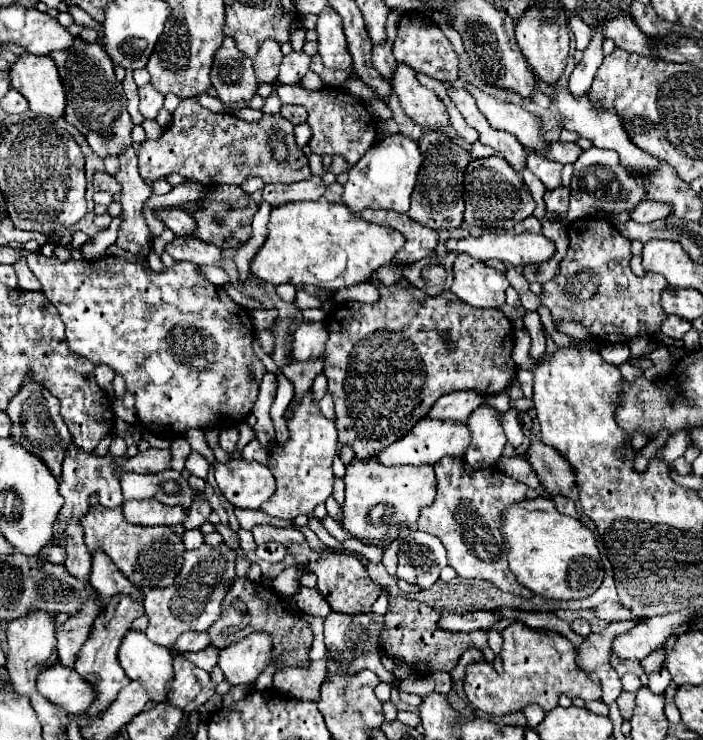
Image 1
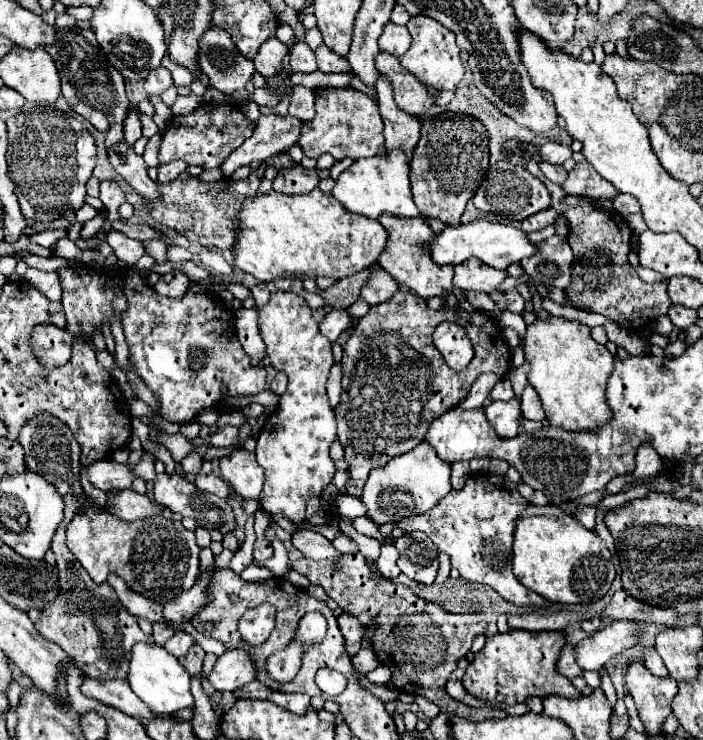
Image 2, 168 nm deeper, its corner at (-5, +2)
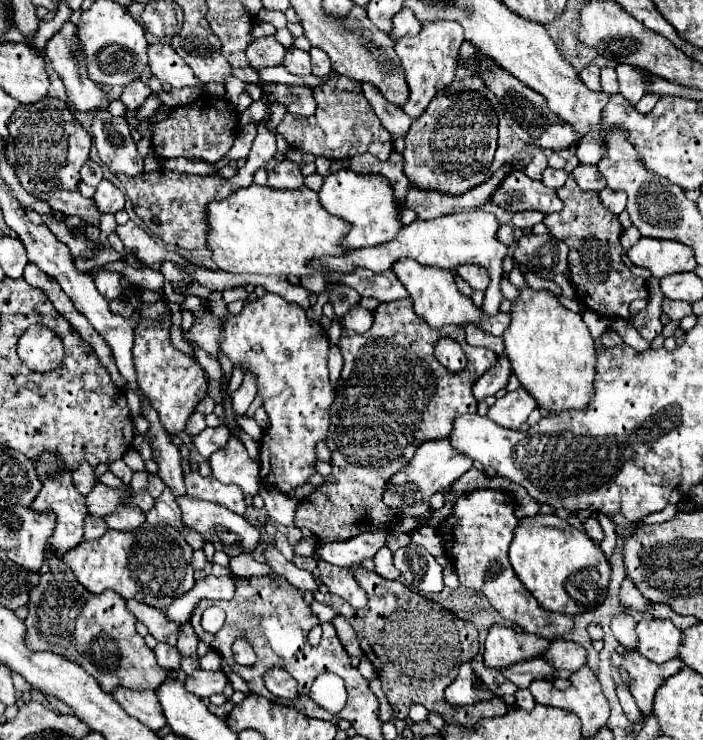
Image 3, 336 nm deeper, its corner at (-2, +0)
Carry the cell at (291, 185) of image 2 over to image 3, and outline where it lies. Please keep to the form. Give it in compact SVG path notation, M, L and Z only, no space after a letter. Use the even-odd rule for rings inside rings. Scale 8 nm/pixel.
M288 158L280 160L278 166L268 174L268 186L270 188L284 188L284 190L296 190L304 186L304 174L300 172L300 166L290 162Z

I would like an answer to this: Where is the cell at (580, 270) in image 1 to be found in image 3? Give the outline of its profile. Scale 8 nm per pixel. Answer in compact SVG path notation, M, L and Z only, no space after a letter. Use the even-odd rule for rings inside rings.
M572 176L566 180L562 188L556 190L556 194L564 202L564 208L562 212L548 214L544 218L544 224L550 228L554 238L564 238L564 242L570 248L568 268L572 274L578 300L582 304L586 302L590 310L602 314L604 318L628 320L630 302L636 298L648 300L648 292L646 292L646 280L634 276L620 258L622 226L618 222L618 216L602 206L596 192L580 190L572 180Z

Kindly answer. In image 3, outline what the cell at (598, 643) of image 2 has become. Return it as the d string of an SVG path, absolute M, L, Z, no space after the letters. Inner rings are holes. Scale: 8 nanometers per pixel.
M554 640L548 648L546 654L542 654L542 658L546 658L548 662L552 662L556 668L564 668L570 672L576 672L578 668L586 666L588 662L588 650L582 648L578 642L570 642L570 640Z

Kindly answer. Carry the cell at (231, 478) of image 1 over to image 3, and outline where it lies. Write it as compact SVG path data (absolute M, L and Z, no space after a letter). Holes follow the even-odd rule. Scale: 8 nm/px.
M230 438L230 442L210 456L212 476L224 484L236 484L242 488L246 496L256 496L260 490L260 466L254 458L250 458L248 450L238 438Z

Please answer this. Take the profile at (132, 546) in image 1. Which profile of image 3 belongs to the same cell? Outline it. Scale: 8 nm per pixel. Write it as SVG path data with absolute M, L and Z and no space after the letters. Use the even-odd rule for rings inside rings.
M144 522L136 530L108 530L104 536L95 540L82 540L78 548L72 548L66 552L64 560L66 564L74 570L78 582L90 590L90 592L104 592L104 590L114 590L122 598L134 598L142 604L166 610L182 592L188 592L194 586L194 568L190 564L192 548L186 544L182 530L170 526L170 524L150 524Z

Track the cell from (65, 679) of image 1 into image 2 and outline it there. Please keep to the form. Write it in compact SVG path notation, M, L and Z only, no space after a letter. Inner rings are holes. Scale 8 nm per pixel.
M85 678L83 692L89 698L99 700L101 704L113 706L133 718L153 720L155 714L145 706L145 702L131 690L127 680L113 680L113 682L97 682L91 678Z

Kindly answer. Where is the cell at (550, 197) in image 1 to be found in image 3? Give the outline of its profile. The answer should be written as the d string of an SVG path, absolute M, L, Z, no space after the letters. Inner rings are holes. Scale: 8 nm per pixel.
M578 164L572 170L572 176L578 184L578 188L582 190L592 190L592 192L600 192L602 188L606 188L604 178L598 174L598 168L592 164Z

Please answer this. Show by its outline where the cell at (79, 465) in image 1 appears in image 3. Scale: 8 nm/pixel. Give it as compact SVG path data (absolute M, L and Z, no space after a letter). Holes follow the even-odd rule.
M46 546L46 560L50 562L48 582L40 582L30 592L30 614L26 624L26 644L30 650L50 650L62 654L80 664L90 676L94 676L104 692L112 692L116 686L130 690L152 690L164 678L166 670L156 664L154 652L138 636L134 624L136 618L128 612L126 602L116 592L102 592L94 596L78 584L74 572L66 568L62 556L54 556Z

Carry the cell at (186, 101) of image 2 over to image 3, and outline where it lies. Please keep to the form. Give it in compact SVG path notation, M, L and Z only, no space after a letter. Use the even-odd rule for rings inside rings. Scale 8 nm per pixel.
M150 94L150 96L146 98L146 102L142 104L142 108L138 110L138 112L140 112L140 114L138 114L138 118L148 120L148 118L150 118L150 114L152 114L160 104L162 104L162 100L160 100L156 94Z

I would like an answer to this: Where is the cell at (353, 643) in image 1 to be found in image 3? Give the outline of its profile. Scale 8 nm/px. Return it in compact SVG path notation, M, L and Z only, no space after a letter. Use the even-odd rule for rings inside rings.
M334 616L334 618L332 618L332 624L334 624L334 628L336 628L336 632L338 632L338 638L340 638L342 646L346 648L346 652L348 652L350 656L362 656L362 648L360 648L358 640L356 640L354 628L352 628L346 620L342 620L342 616Z

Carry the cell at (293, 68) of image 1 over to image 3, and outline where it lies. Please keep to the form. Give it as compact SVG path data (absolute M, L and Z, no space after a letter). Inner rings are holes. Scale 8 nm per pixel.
M290 48L284 56L284 68L290 74L296 76L306 76L312 72L312 64L310 64L310 54L300 50L300 48Z

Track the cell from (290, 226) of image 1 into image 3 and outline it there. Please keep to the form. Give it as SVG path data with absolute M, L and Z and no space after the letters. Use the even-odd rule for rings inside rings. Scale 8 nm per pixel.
M250 184L234 192L226 200L212 202L208 206L210 230L208 230L208 246L212 250L212 260L224 272L234 274L266 274L266 276L312 276L316 274L310 268L310 260L318 260L322 256L346 256L346 248L340 246L340 240L350 232L350 224L342 218L336 218L322 208L318 200L318 192L302 186L298 190L274 190L270 186Z

